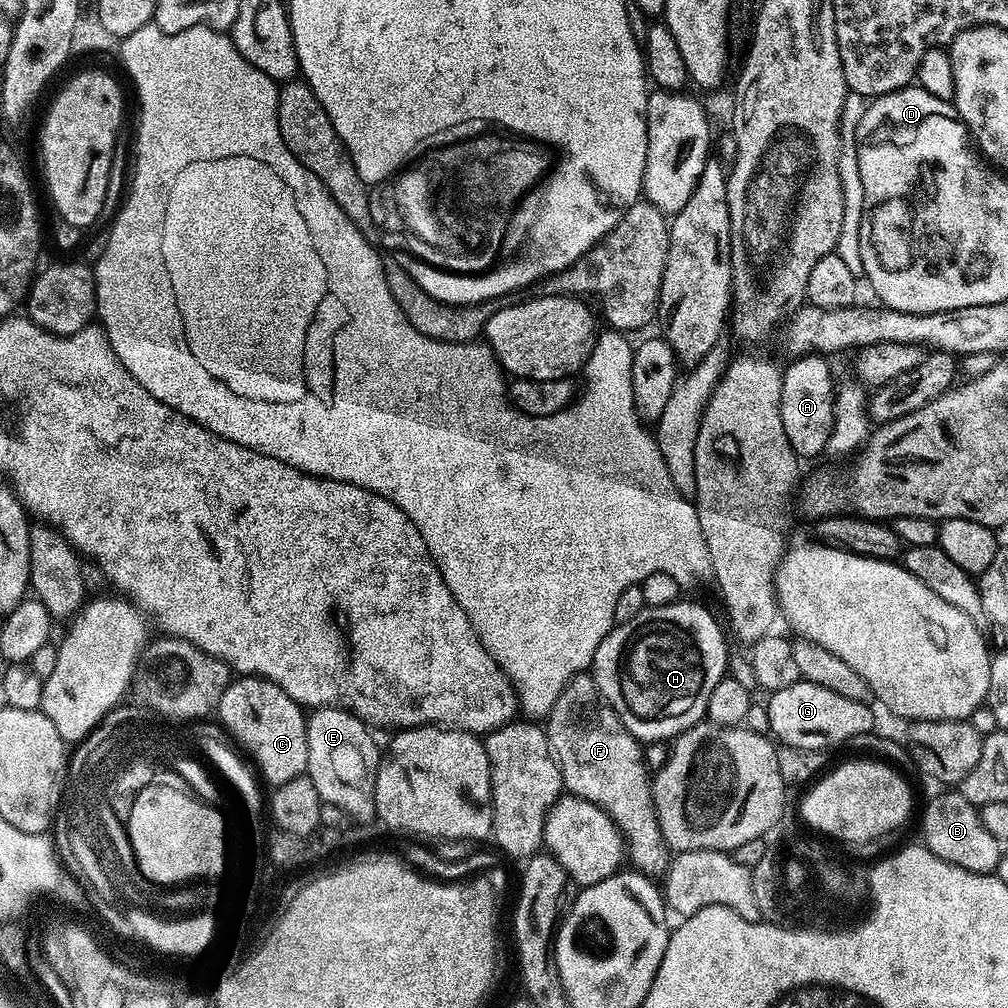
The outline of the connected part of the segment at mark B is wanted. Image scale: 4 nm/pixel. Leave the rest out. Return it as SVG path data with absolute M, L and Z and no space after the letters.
M944 790L924 808L924 817L920 820L920 828L924 831L923 847L929 848L942 862L950 862L954 866L962 866L962 870L970 870L974 874L987 876L995 873L1002 855L1002 844L982 826L982 818L977 805L971 804L959 790Z

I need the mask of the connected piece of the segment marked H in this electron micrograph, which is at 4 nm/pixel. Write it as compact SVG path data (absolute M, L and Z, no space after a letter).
M684 598L670 606L658 606L657 608L645 606L642 614L638 614L638 618L630 618L630 622L625 624L616 624L612 631L606 634L606 638L602 638L602 642L592 659L590 675L595 680L600 695L608 701L608 706L615 710L618 718L626 726L626 730L630 730L630 734L635 736L637 740L641 742L668 742L677 736L681 736L687 728L692 728L705 719L710 696L720 680L723 680L726 676L728 670L729 641L727 639L724 640L725 629L722 627L722 624L721 628L719 622L702 605L691 604L687 598Z

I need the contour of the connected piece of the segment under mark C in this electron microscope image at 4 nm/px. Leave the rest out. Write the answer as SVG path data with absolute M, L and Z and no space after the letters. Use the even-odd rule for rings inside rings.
M240 676L229 683L218 709L219 723L256 759L259 775L279 786L305 775L308 770L306 712L286 690L258 676ZM260 767L260 770L259 768Z

